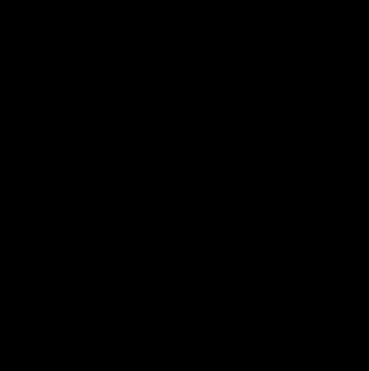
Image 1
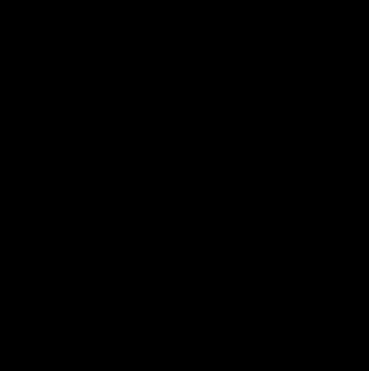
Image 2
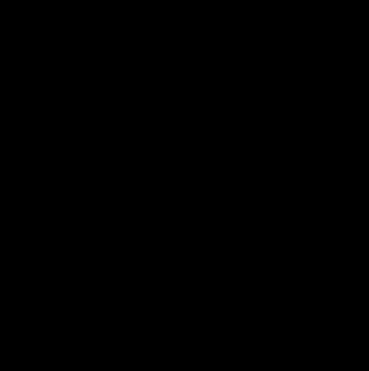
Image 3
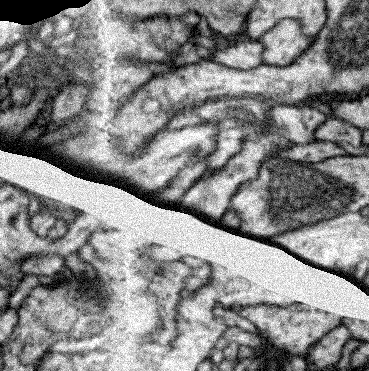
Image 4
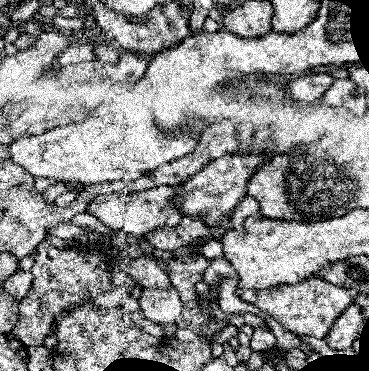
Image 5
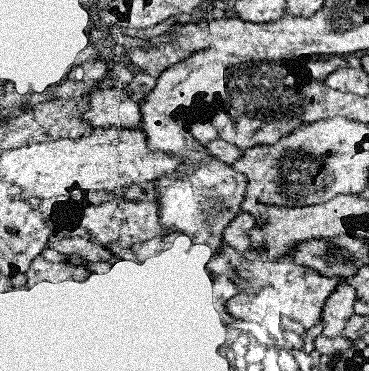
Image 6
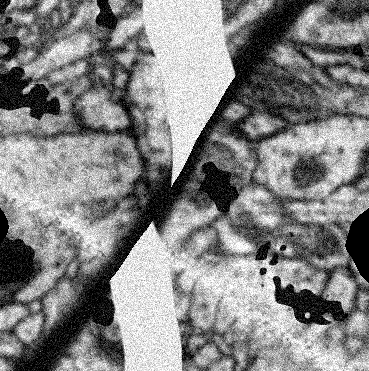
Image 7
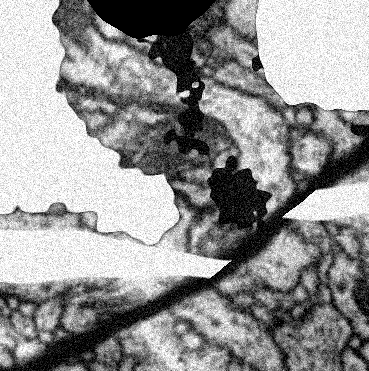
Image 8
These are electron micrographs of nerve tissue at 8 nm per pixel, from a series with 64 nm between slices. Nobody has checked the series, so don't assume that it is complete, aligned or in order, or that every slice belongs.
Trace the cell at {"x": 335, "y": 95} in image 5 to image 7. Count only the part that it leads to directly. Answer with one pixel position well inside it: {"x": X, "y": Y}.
{"x": 350, "y": 76}

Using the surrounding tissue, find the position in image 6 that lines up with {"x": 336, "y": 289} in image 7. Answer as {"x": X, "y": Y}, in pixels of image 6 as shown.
{"x": 338, "y": 294}

